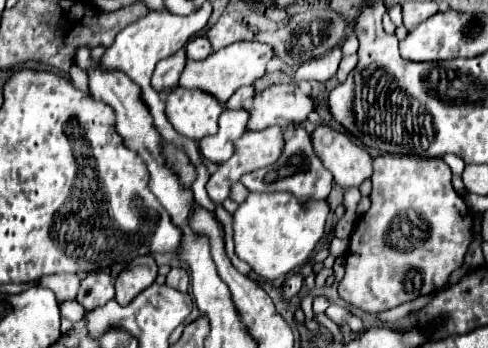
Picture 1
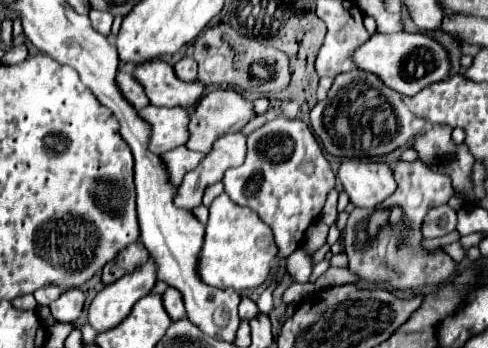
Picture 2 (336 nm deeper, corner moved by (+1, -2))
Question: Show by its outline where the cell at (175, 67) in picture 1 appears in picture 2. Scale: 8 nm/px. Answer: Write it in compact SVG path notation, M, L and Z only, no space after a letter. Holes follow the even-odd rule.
M118 71L118 77L116 77L118 85L120 85L120 91L124 93L124 97L128 97L128 101L132 101L132 105L136 109L144 109L150 101L146 97L146 91L144 87L134 79L132 73L126 73L126 71Z

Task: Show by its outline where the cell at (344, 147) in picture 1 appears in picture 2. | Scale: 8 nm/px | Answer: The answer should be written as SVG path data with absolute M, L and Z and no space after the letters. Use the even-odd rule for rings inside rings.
M344 159L338 167L338 177L356 207L374 209L396 191L392 167L386 163Z

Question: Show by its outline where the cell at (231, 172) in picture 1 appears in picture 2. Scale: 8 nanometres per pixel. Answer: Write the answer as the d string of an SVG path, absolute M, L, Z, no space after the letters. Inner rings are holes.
M228 135L220 137L216 145L212 147L212 153L196 167L188 177L184 177L178 195L176 205L184 209L194 209L202 203L204 189L208 185L214 185L222 181L224 171L236 165L242 165L246 157L246 135Z

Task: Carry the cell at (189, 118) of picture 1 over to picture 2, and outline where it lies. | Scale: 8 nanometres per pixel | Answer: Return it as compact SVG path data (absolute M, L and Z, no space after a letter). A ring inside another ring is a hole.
M148 105L140 111L140 117L152 125L150 149L154 153L166 153L176 145L188 141L190 113L184 107L156 107Z

